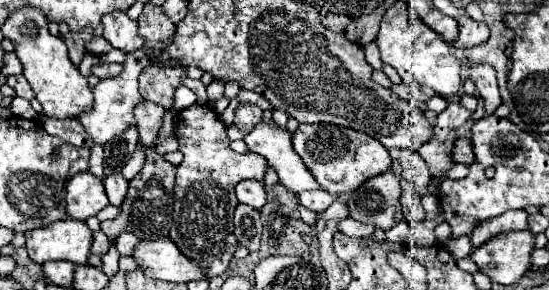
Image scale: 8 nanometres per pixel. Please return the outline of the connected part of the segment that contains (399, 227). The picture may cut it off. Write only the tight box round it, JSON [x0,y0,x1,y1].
[386,220,410,242]

